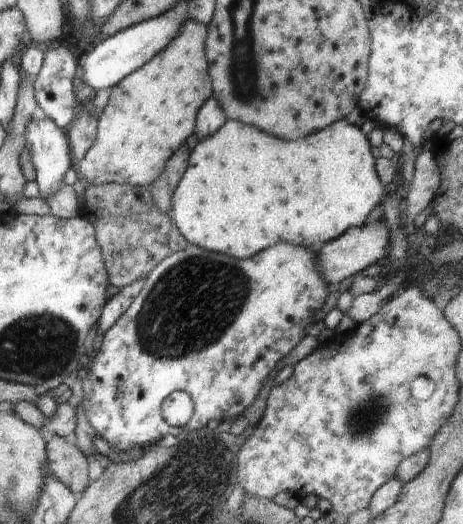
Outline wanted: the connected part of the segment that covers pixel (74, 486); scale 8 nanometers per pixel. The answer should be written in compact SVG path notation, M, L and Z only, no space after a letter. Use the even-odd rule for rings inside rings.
M54 435L46 442L48 467L71 492L80 494L89 480L88 458L75 444L67 442L63 436Z

